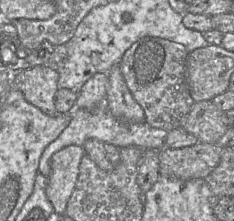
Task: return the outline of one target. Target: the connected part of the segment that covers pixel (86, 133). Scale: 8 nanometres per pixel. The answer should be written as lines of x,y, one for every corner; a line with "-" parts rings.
106,97
106,102
93,109
79,108
72,111
72,119
68,126
58,138
50,143
44,150
40,158
38,172
45,176
49,176
51,172
50,161
54,153
70,145
83,147
84,142
90,138
112,144
117,148
135,146
142,150
161,150
164,148
164,141
167,134
168,132
165,130
153,128
146,122
129,123
115,118
108,109

